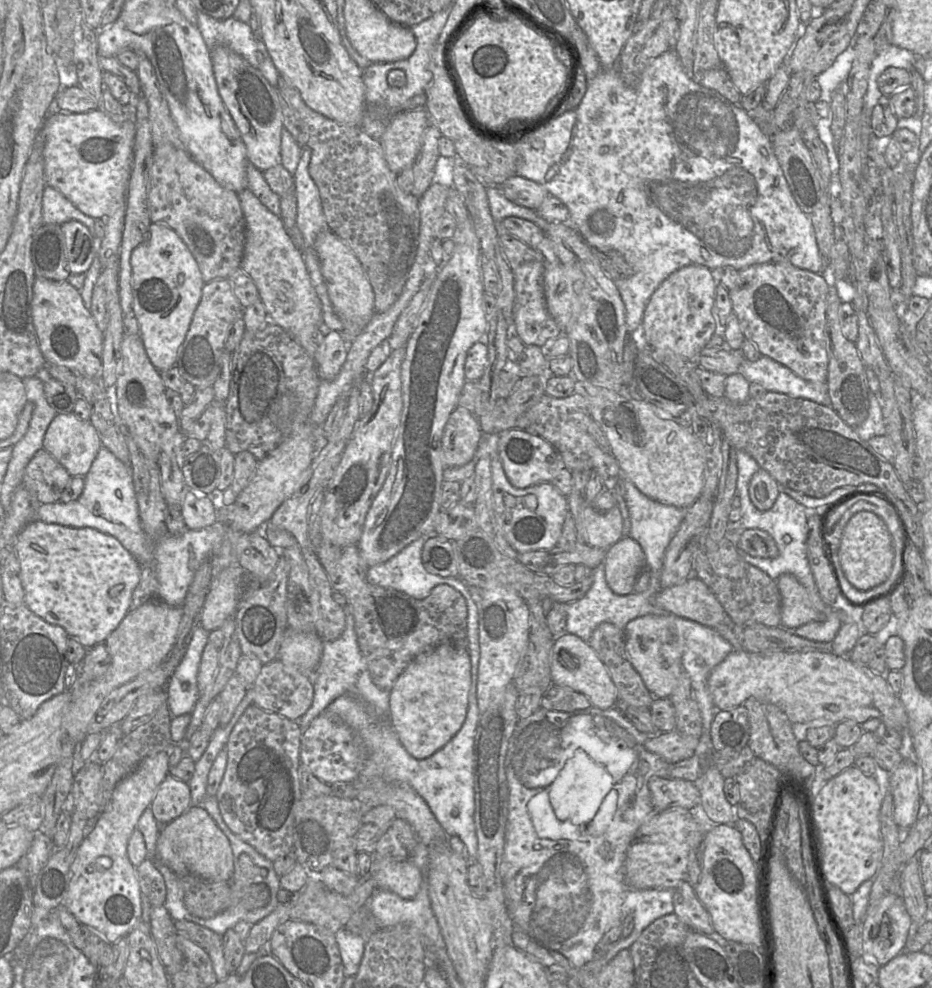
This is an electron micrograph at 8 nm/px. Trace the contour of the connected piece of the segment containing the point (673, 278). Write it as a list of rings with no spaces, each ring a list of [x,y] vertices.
[[[690,264],[673,272],[650,297],[641,323],[641,335],[657,350],[669,350],[695,361],[717,330],[714,315],[717,280],[712,270],[703,265]]]

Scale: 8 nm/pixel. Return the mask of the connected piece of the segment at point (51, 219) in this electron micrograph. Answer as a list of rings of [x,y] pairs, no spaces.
[[[46,185],[42,197],[42,220],[44,224],[58,224],[70,220],[81,222],[87,227],[94,239],[97,237],[94,231],[94,218],[82,213],[56,188]]]

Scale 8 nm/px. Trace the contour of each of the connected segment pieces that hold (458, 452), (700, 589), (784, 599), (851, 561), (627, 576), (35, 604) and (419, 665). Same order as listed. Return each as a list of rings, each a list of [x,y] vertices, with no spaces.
[[[456,407],[449,416],[442,437],[445,467],[458,467],[471,461],[483,431],[479,420],[466,408]]]
[[[694,575],[682,583],[662,589],[655,597],[655,604],[670,614],[695,621],[713,629],[724,622],[730,622],[731,619],[712,590]]]
[[[782,574],[776,583],[781,600],[781,627],[794,631],[809,622],[826,620],[826,614],[817,615],[805,588],[793,575]]]
[[[869,511],[854,514],[844,528],[839,547],[840,566],[847,580],[862,591],[876,588],[891,573],[893,559],[892,536],[884,521]]]
[[[623,537],[606,550],[604,567],[605,579],[609,588],[617,595],[628,595],[634,592],[635,581],[646,567],[646,556],[636,540]]]
[[[38,520],[23,528],[13,550],[20,564],[24,605],[46,622],[61,626],[85,648],[105,643],[130,611],[133,591],[140,581],[141,565],[115,537],[94,528],[71,528]]]
[[[445,642],[409,663],[389,692],[389,722],[413,757],[430,757],[461,729],[467,716],[470,688],[471,661],[463,646]]]

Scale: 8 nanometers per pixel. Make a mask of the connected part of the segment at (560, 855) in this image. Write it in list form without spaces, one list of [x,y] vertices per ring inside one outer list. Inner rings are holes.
[[[591,705],[573,712],[550,711],[540,707],[529,717],[518,721],[510,738],[505,760],[509,791],[508,819],[500,867],[507,911],[515,926],[520,927],[543,947],[565,956],[576,968],[582,967],[595,957],[595,948],[603,935],[612,927],[621,925],[628,915],[632,915],[634,919],[634,927],[629,935],[629,938],[633,938],[640,934],[644,926],[648,926],[661,915],[674,912],[672,897],[675,889],[632,889],[625,883],[623,870],[630,843],[636,837],[640,826],[655,812],[651,803],[649,780],[653,776],[670,778],[670,765],[675,764],[668,763],[644,747],[646,740],[656,735],[640,732],[615,706],[601,710]],[[577,750],[586,752],[616,781],[613,789],[618,792],[615,814],[605,832],[599,836],[559,840],[540,838],[533,827],[528,802],[536,794],[546,791],[544,789],[552,784],[565,762]]]

